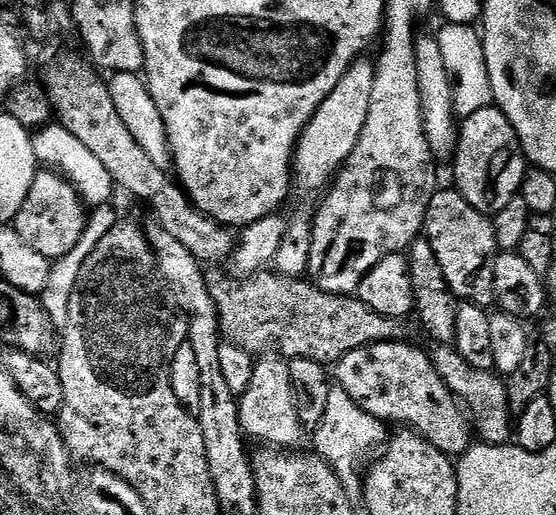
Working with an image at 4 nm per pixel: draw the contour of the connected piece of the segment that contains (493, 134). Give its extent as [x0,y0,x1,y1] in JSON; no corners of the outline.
[453,104,529,216]

